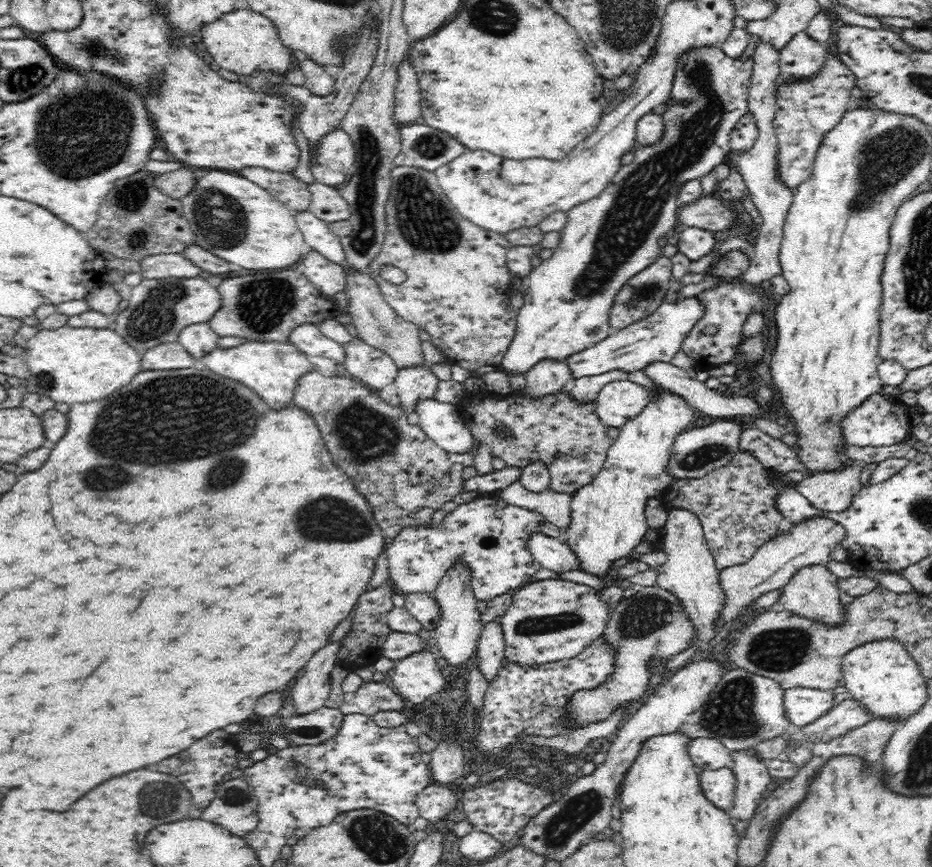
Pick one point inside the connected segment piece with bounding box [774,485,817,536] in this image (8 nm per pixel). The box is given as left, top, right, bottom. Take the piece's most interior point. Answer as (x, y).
(795, 508)

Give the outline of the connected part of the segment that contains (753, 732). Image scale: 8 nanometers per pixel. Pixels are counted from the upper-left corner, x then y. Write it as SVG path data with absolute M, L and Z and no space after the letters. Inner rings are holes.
M728 667L703 705L680 726L686 737L718 740L729 751L754 748L759 742L789 734L791 720L784 706L784 689L771 678Z

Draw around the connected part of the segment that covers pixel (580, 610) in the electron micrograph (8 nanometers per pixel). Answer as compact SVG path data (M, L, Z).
M547 579L518 589L512 605L498 619L505 638L506 662L534 667L575 658L606 630L612 606L600 600L599 590L566 579Z

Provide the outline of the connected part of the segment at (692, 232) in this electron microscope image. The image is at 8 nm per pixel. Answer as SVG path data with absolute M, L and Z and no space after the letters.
M684 226L676 235L678 235L678 242L675 246L678 247L678 252L687 256L690 261L704 258L720 242L714 232L696 227Z

